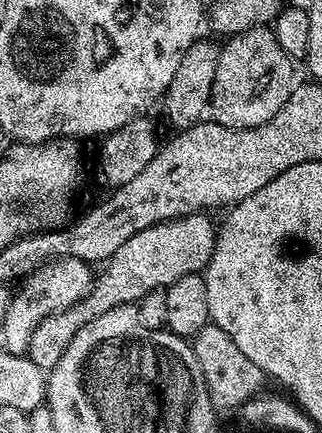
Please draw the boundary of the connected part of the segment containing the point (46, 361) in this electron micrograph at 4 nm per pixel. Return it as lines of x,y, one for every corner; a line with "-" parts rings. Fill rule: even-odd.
205,213
175,214
172,218
140,227
133,235
120,240
113,256
104,260
100,268
102,271
94,278
89,292
75,305
43,317
43,321
35,325
27,352
29,359
48,373
59,357
63,357
75,333
95,317
116,307
136,304
147,293
170,287
179,277
204,272
209,258
213,256
215,223
213,227
212,221
201,214

